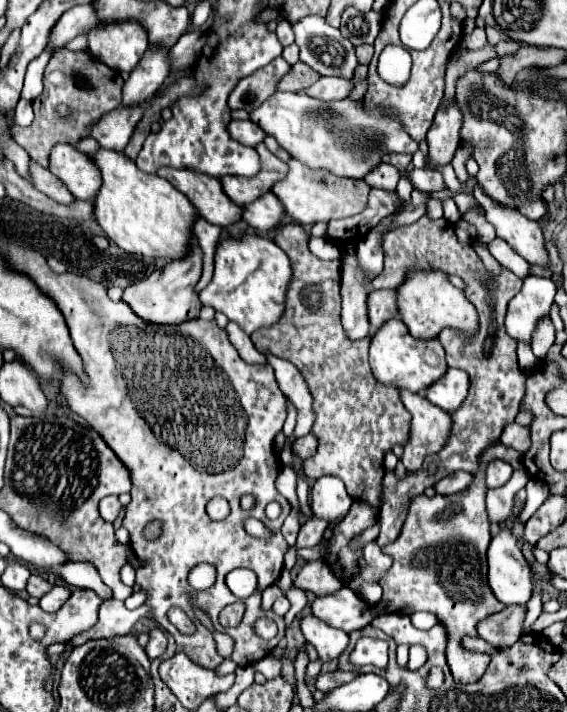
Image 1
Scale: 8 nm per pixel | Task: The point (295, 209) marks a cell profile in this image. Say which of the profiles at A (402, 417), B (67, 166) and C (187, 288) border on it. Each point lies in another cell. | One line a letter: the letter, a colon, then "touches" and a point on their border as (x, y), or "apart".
A: touches (297, 223)
B: apart
C: apart

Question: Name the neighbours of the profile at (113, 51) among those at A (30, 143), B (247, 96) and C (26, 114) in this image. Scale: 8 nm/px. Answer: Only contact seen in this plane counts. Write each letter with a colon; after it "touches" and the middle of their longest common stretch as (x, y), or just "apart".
A: touches (104, 63)
B: apart
C: apart

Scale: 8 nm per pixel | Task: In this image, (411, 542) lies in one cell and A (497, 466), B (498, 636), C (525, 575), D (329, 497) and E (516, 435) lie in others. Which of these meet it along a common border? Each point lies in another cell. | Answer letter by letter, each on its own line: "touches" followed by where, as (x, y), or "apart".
A: touches (487, 465)
B: touches (485, 618)
C: touches (487, 579)
D: apart
E: touches (511, 446)

